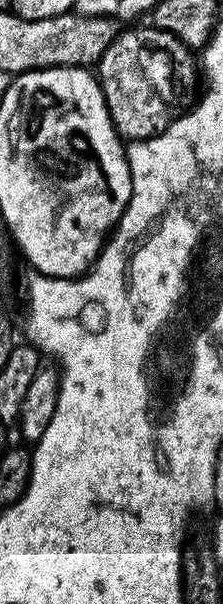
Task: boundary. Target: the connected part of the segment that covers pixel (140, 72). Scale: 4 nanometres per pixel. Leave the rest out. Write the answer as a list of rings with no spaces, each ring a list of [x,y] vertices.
[[[145,24],[138,30],[122,29],[118,33],[115,41],[103,52],[101,61],[96,63],[95,77],[101,84],[101,91],[117,133],[125,140],[144,140],[154,138],[169,127],[170,121],[194,101],[198,93],[199,62],[194,51],[171,32],[158,30],[152,24]]]

